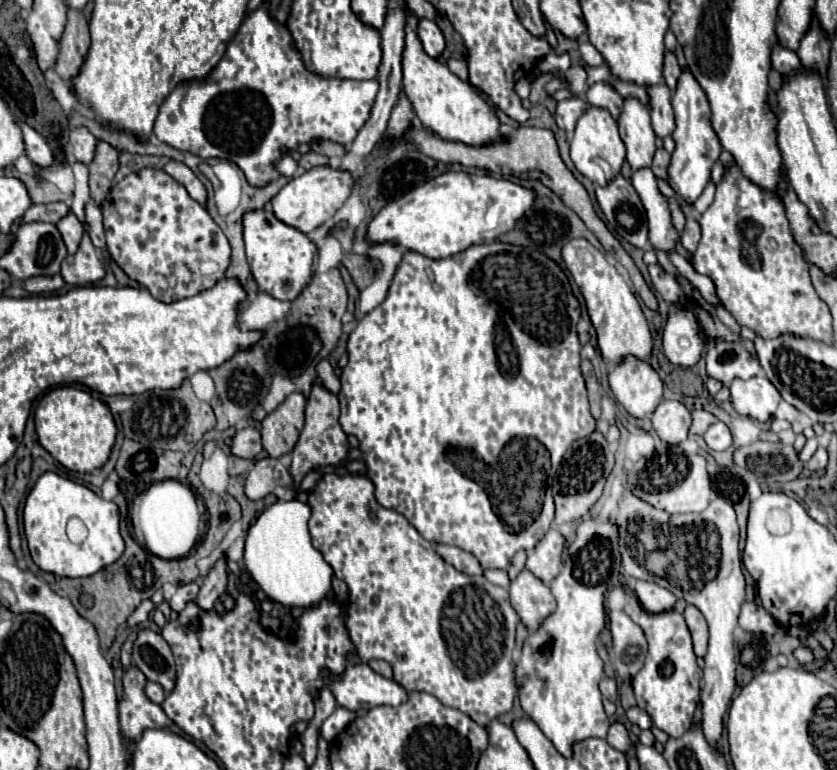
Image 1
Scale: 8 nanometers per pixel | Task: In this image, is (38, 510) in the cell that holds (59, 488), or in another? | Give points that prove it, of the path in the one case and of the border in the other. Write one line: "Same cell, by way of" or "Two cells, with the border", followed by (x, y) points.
Same cell, by way of (56, 504)

